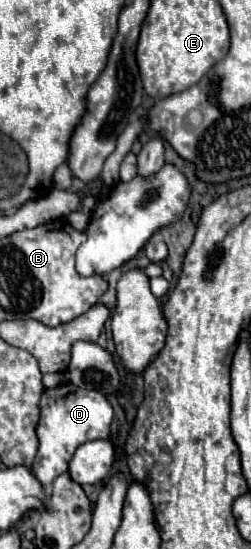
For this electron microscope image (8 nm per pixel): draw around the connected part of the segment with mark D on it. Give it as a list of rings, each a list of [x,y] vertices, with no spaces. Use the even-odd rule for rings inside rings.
[[[67,384],[45,390],[41,396],[41,420],[37,426],[39,452],[31,466],[31,470],[35,472],[39,482],[43,486],[47,486],[59,474],[67,472],[69,460],[81,444],[85,444],[89,440],[109,438],[111,420],[113,420],[113,408],[111,408],[109,400],[97,390],[71,388]]]

